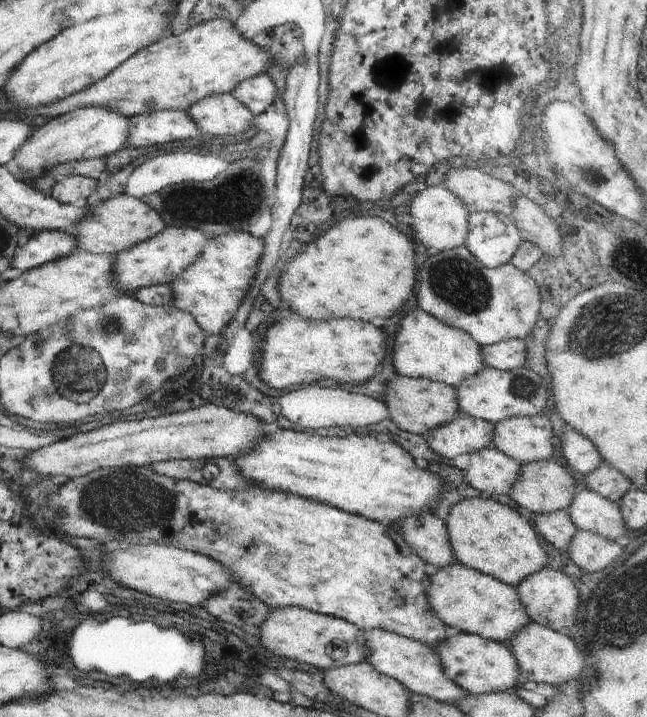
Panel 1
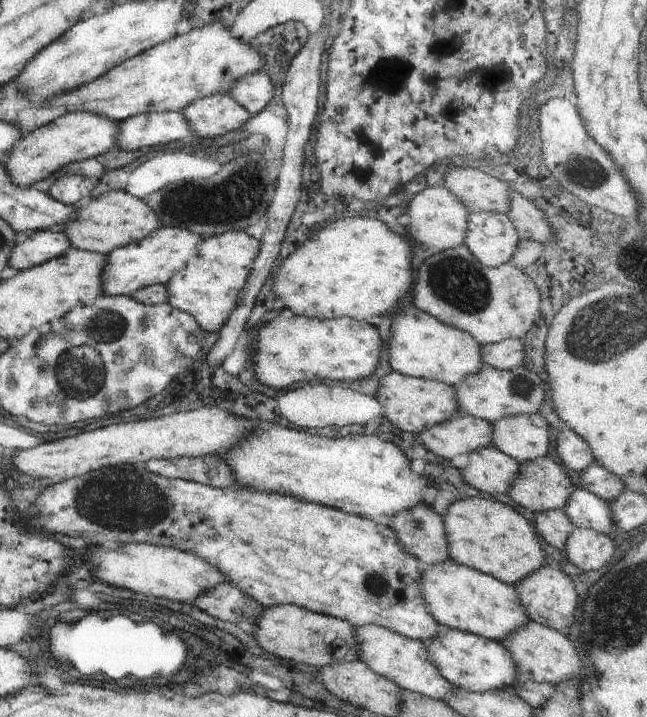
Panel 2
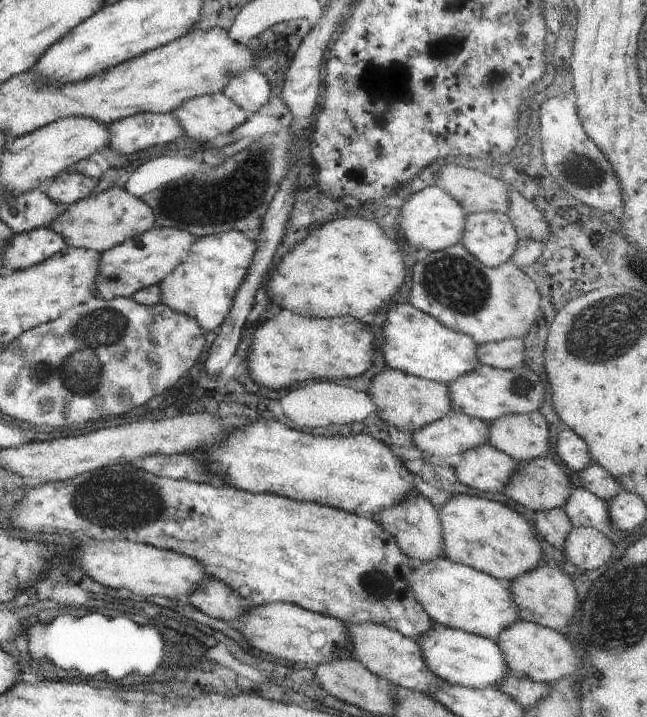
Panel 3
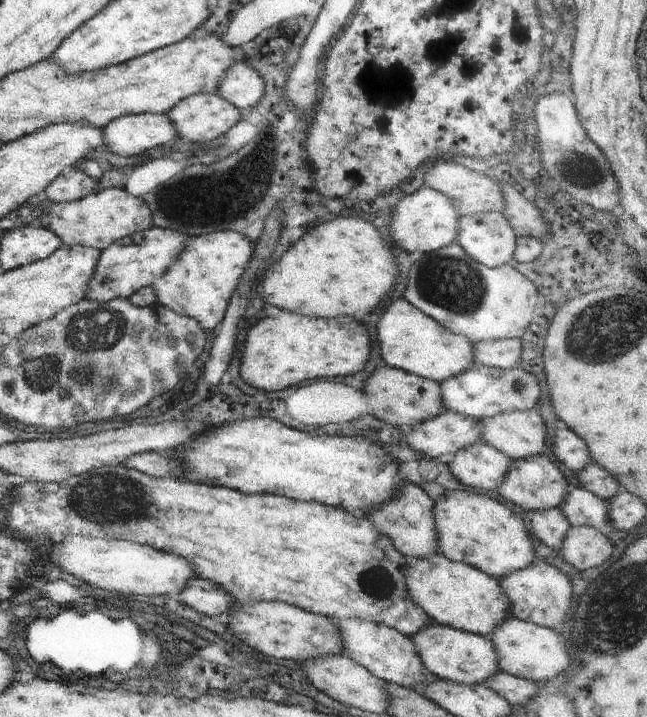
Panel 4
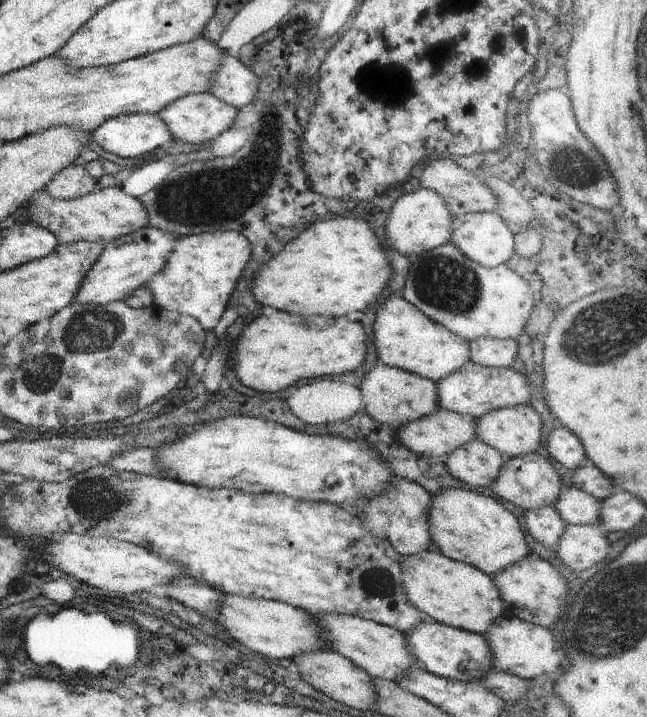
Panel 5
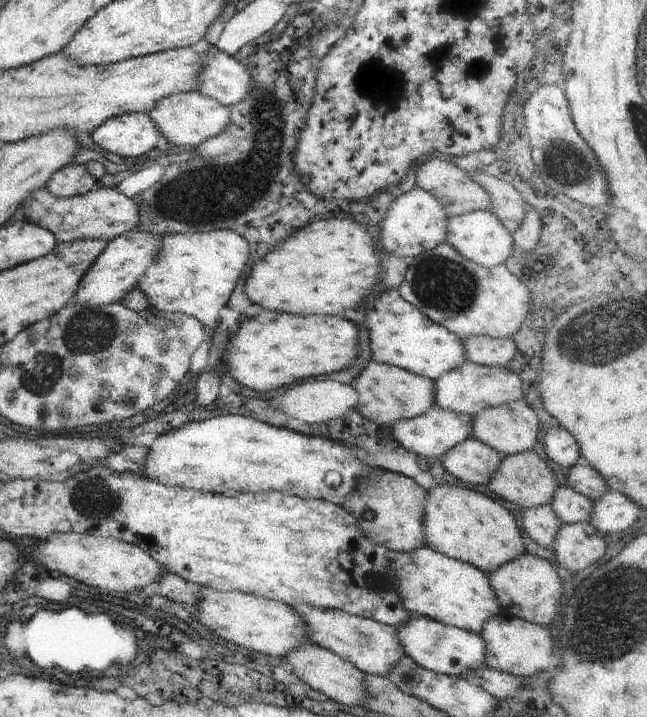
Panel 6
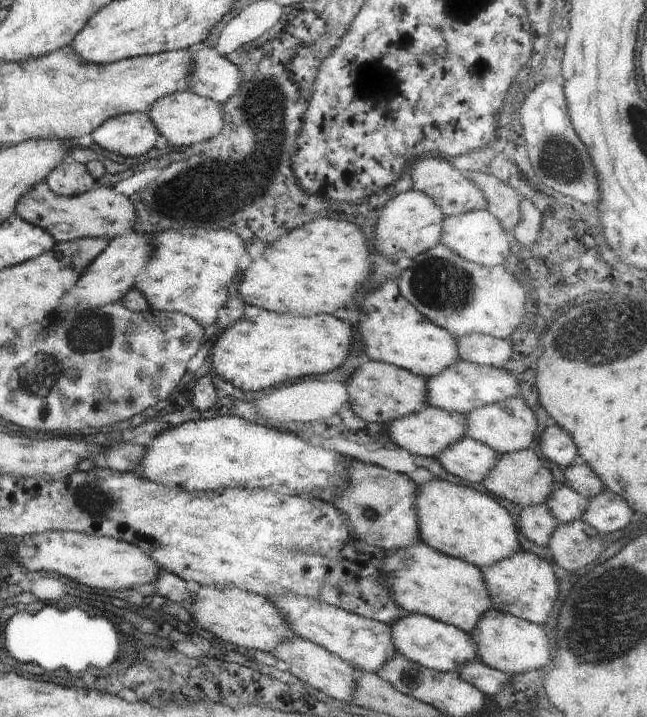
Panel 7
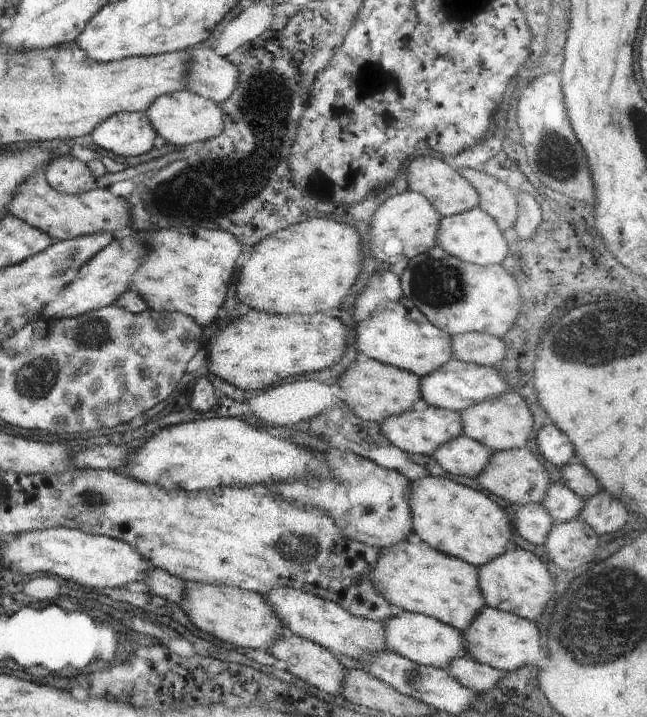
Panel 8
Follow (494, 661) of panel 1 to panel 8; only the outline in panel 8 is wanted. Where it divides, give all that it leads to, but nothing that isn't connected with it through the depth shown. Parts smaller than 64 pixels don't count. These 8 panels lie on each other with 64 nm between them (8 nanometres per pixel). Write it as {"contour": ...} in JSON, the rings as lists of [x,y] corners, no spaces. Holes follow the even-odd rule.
{"contour":[[[396,610],[394,615],[383,620],[383,633],[386,649],[420,665],[446,669],[453,658],[467,652],[461,631],[422,613]]]}

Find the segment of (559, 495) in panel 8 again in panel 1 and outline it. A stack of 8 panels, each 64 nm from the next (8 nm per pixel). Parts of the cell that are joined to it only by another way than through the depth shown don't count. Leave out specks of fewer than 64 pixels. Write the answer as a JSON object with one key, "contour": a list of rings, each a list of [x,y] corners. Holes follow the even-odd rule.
{"contour":[[[585,486],[579,488],[566,512],[577,529],[593,532],[610,540],[628,532],[618,504]]]}

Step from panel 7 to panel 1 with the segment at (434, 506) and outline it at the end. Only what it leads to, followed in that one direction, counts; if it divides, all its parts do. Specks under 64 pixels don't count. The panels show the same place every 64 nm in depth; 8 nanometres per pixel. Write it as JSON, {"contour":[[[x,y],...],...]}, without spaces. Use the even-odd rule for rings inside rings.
{"contour":[[[488,496],[466,497],[455,505],[451,505],[446,525],[456,562],[493,576],[507,585],[516,587],[532,573],[548,566],[546,564],[548,555],[544,552],[544,548],[540,546],[541,537],[536,531],[531,517],[528,514],[521,515],[510,508],[509,505],[501,504],[494,498]]]}

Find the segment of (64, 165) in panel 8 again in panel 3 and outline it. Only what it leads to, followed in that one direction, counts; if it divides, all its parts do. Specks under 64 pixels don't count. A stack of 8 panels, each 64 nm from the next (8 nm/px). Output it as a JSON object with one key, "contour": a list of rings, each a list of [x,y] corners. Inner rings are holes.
{"contour":[[[64,171],[58,174],[47,191],[47,195],[56,203],[69,205],[85,199],[92,194],[97,181],[82,173]]]}

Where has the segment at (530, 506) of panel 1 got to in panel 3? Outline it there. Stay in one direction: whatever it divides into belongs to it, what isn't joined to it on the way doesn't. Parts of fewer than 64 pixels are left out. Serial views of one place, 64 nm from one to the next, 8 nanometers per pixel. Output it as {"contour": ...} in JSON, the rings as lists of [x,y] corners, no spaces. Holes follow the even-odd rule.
{"contour":[[[536,457],[525,463],[518,463],[516,474],[510,478],[510,486],[506,486],[504,494],[509,498],[522,504],[524,508],[530,508],[534,511],[546,512],[555,508],[563,507],[575,487],[570,482],[563,468],[556,464],[553,459],[546,457]]]}

